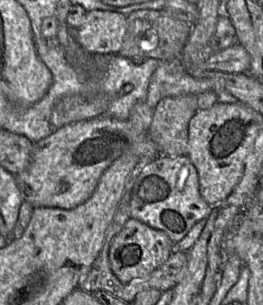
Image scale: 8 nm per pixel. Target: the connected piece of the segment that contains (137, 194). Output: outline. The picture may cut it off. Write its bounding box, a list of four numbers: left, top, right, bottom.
[131,156,212,244]

